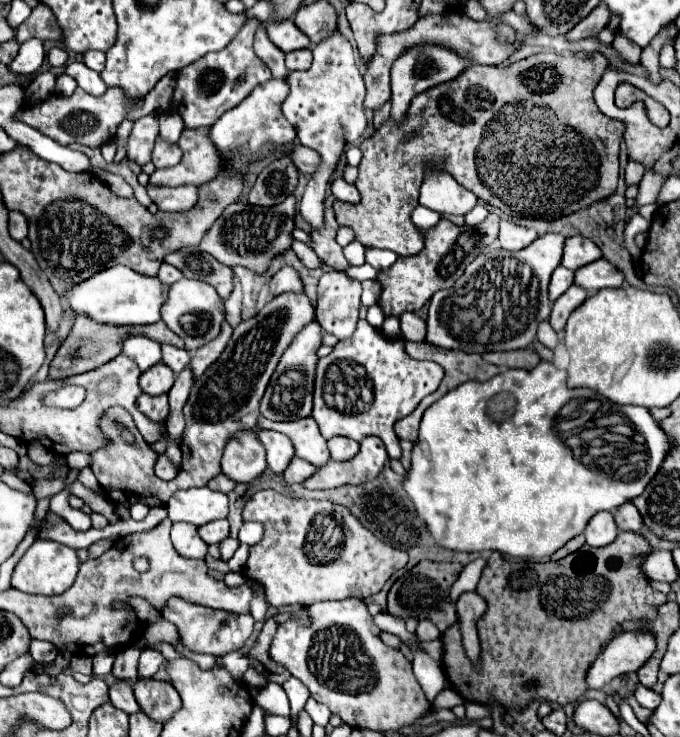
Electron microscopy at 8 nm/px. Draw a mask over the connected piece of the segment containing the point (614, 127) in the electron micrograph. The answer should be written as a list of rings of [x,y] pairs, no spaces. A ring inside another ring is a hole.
[[[542,52],[506,68],[470,64],[458,78],[418,94],[402,126],[390,118],[370,138],[360,142],[362,160],[355,185],[362,200],[360,204],[335,200],[333,210],[338,224],[352,228],[356,240],[366,248],[384,248],[398,256],[418,254],[424,248],[424,234],[416,230],[410,214],[418,206],[424,164],[428,162],[442,164],[458,184],[514,218],[556,220],[562,218],[562,210],[568,216],[610,198],[618,182],[618,152],[624,124],[604,116],[594,102],[594,88],[606,66],[608,60],[602,52]],[[476,148],[480,148],[480,172],[476,172]]]

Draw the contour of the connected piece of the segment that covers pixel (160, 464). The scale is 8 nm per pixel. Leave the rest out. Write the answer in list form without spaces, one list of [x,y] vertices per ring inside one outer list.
[[[162,454],[158,456],[158,462],[156,462],[156,476],[162,478],[162,480],[172,480],[176,476],[176,468],[172,466],[172,462]]]

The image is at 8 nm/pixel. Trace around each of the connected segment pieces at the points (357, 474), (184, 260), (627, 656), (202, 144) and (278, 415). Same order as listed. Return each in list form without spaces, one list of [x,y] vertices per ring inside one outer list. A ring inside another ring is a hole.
[[[368,436],[360,442],[360,452],[348,462],[328,460],[322,468],[318,468],[304,486],[310,490],[316,488],[336,488],[342,484],[364,484],[374,480],[388,460],[386,448],[380,438]]]
[[[198,248],[170,252],[164,262],[178,268],[186,278],[198,278],[212,284],[222,298],[228,298],[232,292],[232,270],[220,264],[214,256],[208,256],[206,252],[202,254]]]
[[[622,632],[620,636],[612,638],[586,672],[588,688],[596,690],[622,674],[636,672],[652,656],[654,648],[656,642],[652,634],[642,636],[634,632]]]
[[[184,128],[182,136],[178,140],[178,146],[184,152],[182,162],[172,168],[156,170],[150,176],[150,184],[202,186],[202,184],[210,182],[224,168],[218,150],[214,148],[214,144],[208,138],[208,128],[194,128],[194,130]]]
[[[318,322],[308,324],[288,346],[284,352],[276,372],[270,378],[270,384],[260,400],[260,414],[274,422],[290,422],[308,418],[312,412],[312,382],[314,382],[314,366],[318,362],[316,350],[322,344],[322,328]]]

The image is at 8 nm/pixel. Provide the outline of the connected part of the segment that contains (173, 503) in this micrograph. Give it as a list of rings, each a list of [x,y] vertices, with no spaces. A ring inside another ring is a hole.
[[[206,486],[178,490],[166,504],[172,522],[188,522],[204,526],[212,520],[228,516],[228,496]]]

